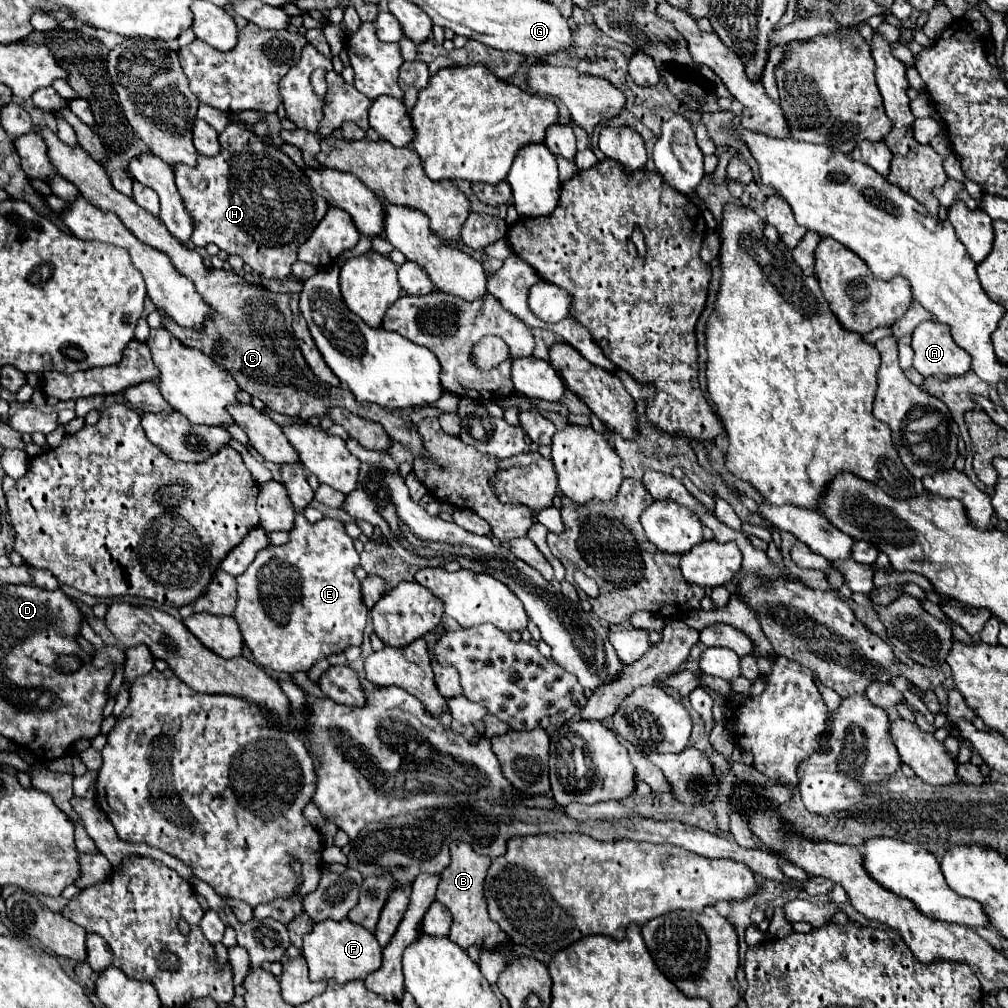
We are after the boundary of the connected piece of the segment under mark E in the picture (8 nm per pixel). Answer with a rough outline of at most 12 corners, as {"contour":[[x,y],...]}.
{"contour":[[342,521],[308,523],[236,577],[256,663],[360,645],[368,609]]}

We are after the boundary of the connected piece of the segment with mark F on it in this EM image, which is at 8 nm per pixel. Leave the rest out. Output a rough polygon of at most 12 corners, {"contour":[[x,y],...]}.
{"contour":[[350,919],[304,937],[310,981],[340,985],[382,965],[382,947]]}

